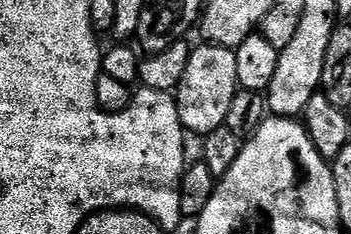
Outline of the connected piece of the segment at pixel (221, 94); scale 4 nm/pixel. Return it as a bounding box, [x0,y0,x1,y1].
[175,42,239,137]

